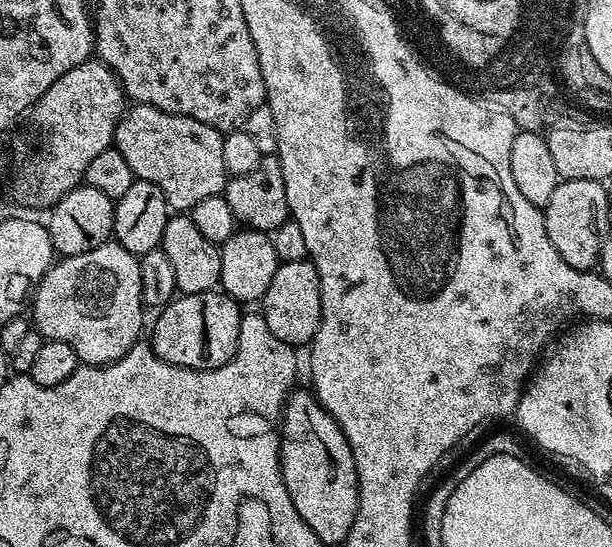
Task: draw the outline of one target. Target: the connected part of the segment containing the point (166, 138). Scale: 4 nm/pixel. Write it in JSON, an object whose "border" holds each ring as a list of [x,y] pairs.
{"border":[[[135,104],[119,119],[113,146],[125,156],[136,179],[157,184],[167,197],[168,207],[183,202],[183,212],[187,212],[205,200],[205,196],[215,194],[215,182],[219,178],[229,177],[229,174],[219,174],[219,166],[225,166],[223,140],[224,135],[216,126]]]}

